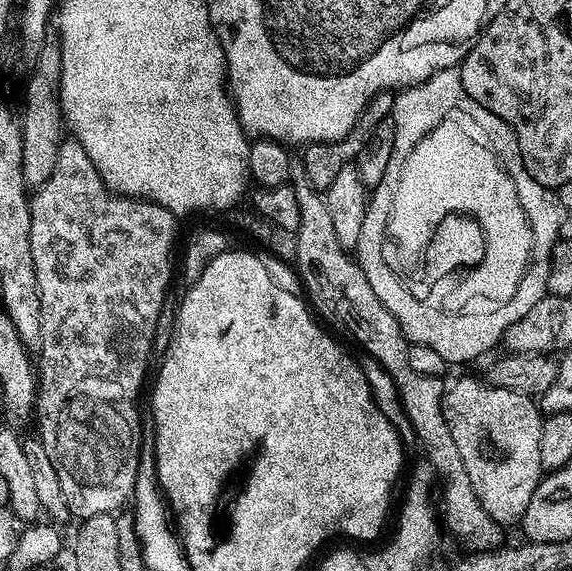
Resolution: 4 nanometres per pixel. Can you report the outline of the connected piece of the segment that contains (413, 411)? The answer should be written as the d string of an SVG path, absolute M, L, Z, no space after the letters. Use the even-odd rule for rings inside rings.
M302 177L296 178L293 186L297 201L301 205L301 225L293 239L297 263L303 267L312 267L319 274L319 292L315 295L314 306L336 315L347 326L348 333L387 370L388 377L395 382L395 387L399 390L399 403L403 406L403 415L427 454L426 462L439 479L443 478L441 519L442 522L443 519L447 522L452 537L467 553L502 548L504 528L496 523L493 517L489 517L489 513L481 505L473 489L473 481L469 481L469 473L465 473L465 461L461 461L461 453L457 453L453 433L449 433L449 425L443 412L444 380L422 375L409 366L409 344L401 333L401 325L397 325L393 313L389 313L389 309L385 309L385 305L377 301L377 293L369 289L365 273L361 273L359 264L352 261L348 252L339 244L339 238L333 229L333 217L329 217L326 198L315 192Z

